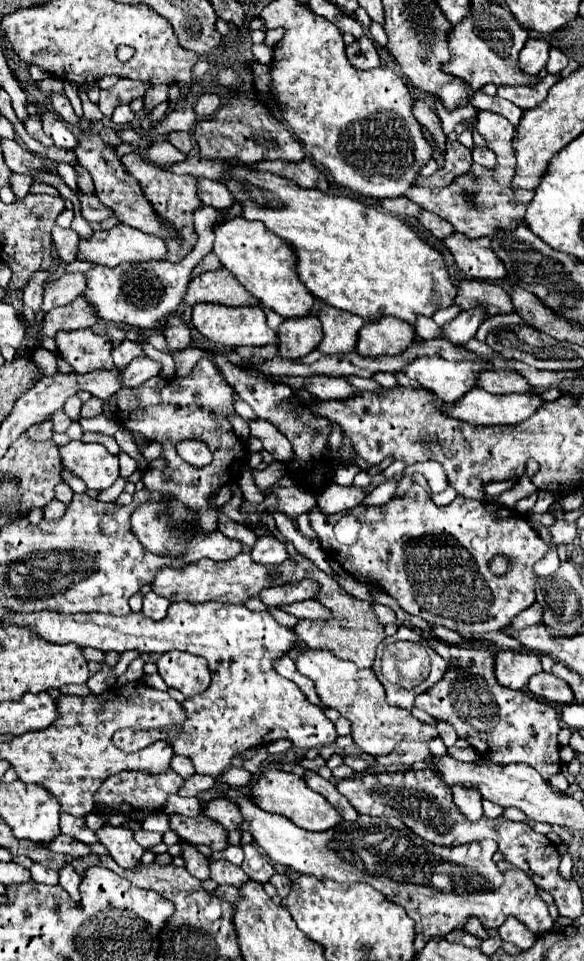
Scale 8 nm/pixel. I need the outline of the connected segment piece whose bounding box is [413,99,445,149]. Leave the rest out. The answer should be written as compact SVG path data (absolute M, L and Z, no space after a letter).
M415 99L415 101L413 101L413 115L415 115L415 119L417 119L425 129L431 131L431 135L435 137L435 141L437 141L437 143L441 145L441 149L443 149L443 147L445 147L445 135L443 135L443 131L441 131L441 121L439 121L437 113L435 113L425 101Z

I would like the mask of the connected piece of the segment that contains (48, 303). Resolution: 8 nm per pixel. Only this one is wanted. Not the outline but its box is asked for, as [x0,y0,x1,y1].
[41,273,85,311]

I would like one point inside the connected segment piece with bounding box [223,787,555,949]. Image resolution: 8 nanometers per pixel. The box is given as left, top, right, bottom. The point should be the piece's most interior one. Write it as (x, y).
(440, 887)

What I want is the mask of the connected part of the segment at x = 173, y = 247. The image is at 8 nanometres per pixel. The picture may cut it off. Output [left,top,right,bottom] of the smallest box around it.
[121,153,201,263]

